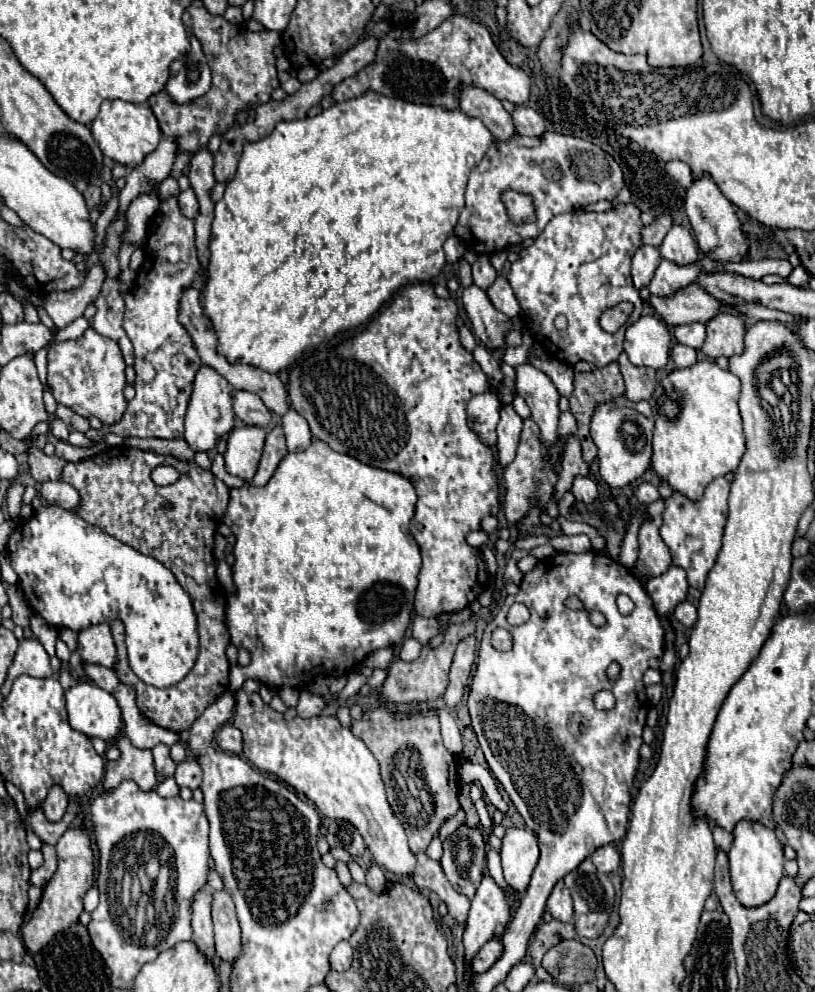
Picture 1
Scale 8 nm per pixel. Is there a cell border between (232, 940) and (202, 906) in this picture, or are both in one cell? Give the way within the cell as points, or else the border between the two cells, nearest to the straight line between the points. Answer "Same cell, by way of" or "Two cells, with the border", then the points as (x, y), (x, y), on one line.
Two cells, with the border (214, 891), (212, 902), (212, 922), (215, 945), (213, 945), (213, 947), (215, 948), (218, 961)

